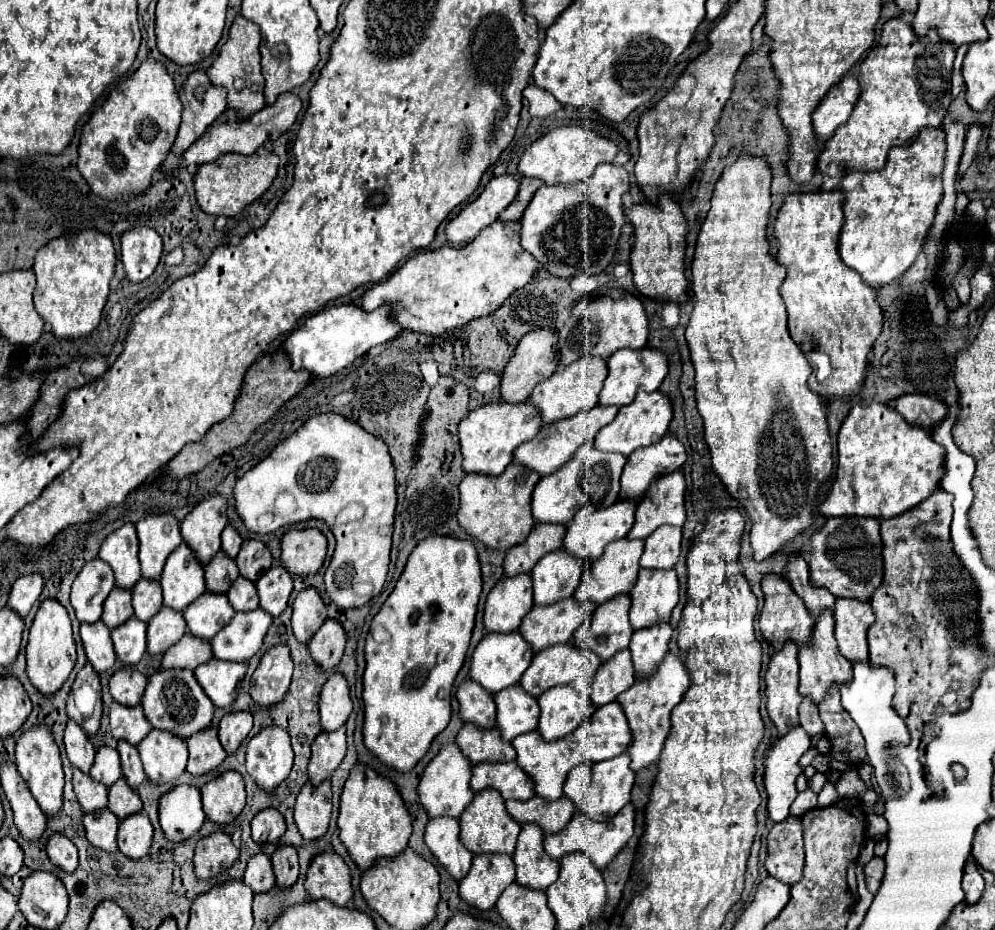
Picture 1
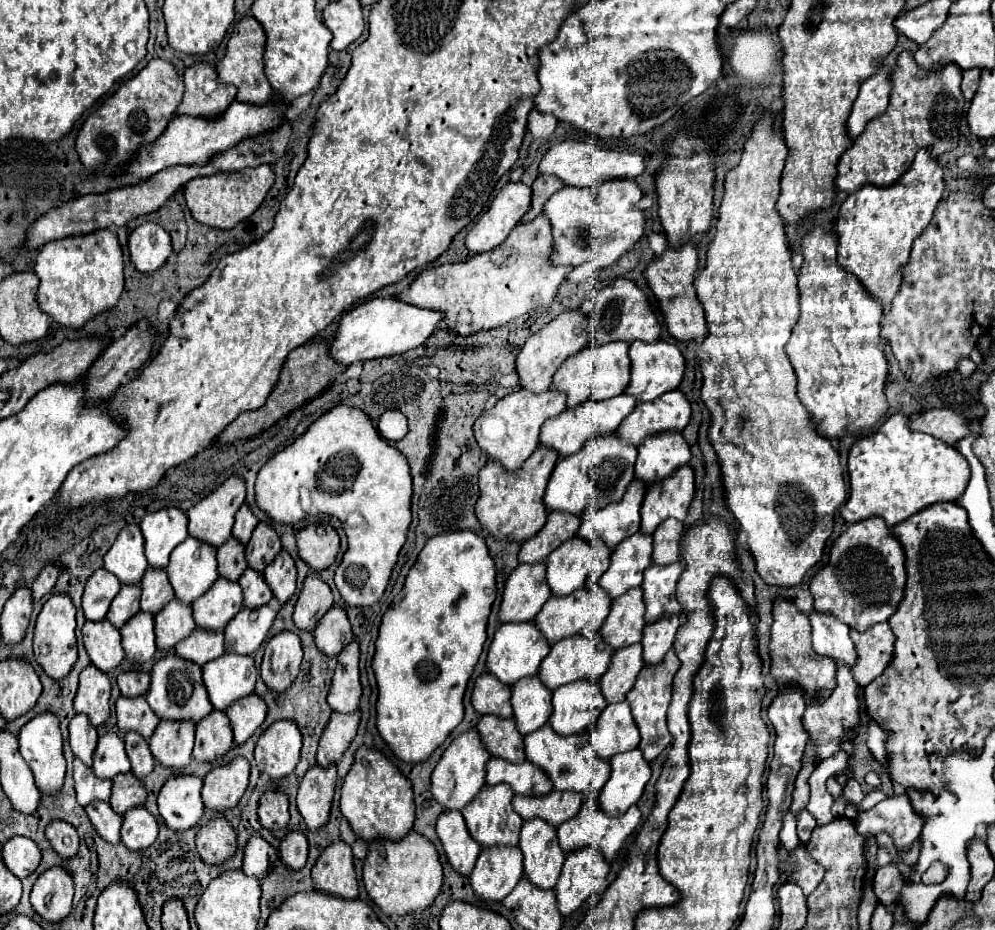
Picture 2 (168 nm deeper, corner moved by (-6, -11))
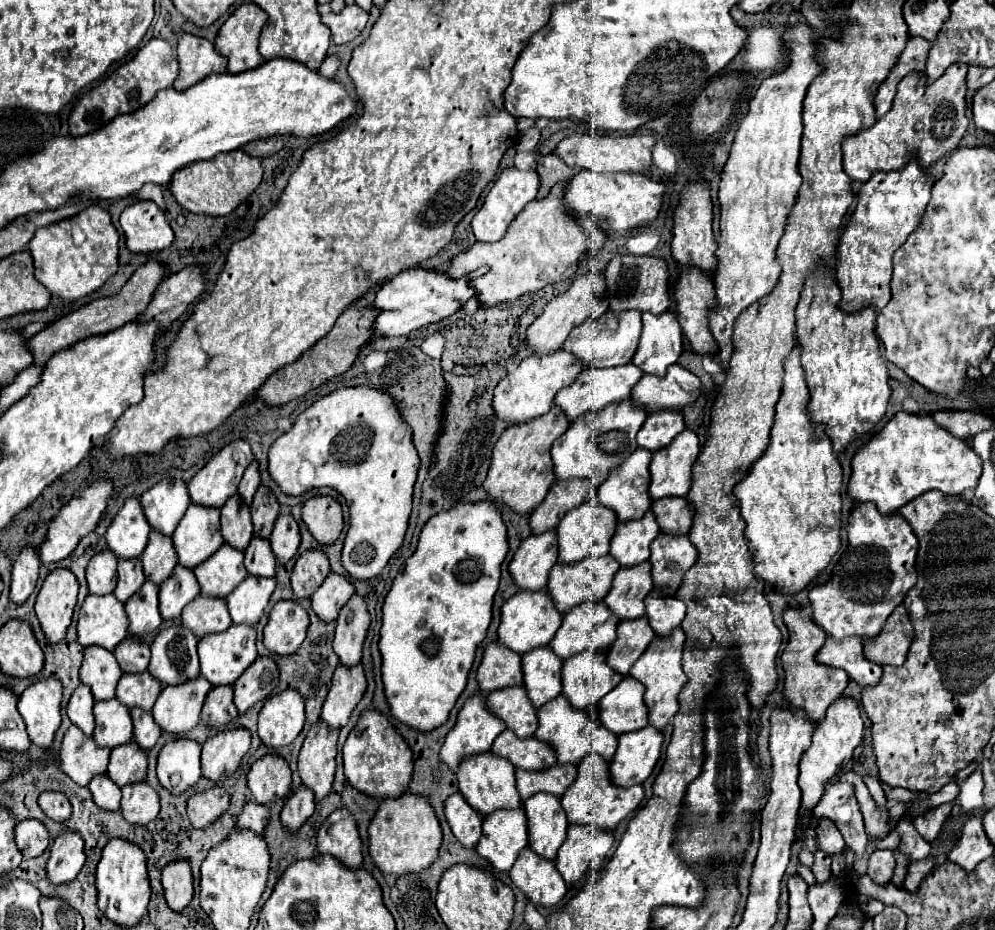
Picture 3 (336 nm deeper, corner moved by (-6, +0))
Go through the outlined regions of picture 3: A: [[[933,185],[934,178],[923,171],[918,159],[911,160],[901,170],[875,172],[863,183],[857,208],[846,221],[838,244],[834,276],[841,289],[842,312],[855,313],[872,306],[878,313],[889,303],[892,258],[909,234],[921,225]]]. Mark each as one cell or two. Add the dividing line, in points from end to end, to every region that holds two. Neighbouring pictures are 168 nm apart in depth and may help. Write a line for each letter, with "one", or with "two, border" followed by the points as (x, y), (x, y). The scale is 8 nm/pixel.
A: one

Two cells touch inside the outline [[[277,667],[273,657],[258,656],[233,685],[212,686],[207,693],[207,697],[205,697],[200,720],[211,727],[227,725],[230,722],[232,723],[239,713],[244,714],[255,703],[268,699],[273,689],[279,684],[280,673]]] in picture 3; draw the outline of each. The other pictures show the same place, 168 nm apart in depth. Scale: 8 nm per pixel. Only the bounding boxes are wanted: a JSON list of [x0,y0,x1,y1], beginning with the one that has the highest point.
[[233,656,279,714],[200,685,240,727]]

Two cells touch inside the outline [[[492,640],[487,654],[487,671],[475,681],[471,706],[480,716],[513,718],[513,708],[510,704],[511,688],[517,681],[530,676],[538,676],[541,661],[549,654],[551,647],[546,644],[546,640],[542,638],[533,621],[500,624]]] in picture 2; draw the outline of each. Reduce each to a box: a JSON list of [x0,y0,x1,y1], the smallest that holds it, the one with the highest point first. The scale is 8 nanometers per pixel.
[[486,621,551,688],[471,673,513,718]]

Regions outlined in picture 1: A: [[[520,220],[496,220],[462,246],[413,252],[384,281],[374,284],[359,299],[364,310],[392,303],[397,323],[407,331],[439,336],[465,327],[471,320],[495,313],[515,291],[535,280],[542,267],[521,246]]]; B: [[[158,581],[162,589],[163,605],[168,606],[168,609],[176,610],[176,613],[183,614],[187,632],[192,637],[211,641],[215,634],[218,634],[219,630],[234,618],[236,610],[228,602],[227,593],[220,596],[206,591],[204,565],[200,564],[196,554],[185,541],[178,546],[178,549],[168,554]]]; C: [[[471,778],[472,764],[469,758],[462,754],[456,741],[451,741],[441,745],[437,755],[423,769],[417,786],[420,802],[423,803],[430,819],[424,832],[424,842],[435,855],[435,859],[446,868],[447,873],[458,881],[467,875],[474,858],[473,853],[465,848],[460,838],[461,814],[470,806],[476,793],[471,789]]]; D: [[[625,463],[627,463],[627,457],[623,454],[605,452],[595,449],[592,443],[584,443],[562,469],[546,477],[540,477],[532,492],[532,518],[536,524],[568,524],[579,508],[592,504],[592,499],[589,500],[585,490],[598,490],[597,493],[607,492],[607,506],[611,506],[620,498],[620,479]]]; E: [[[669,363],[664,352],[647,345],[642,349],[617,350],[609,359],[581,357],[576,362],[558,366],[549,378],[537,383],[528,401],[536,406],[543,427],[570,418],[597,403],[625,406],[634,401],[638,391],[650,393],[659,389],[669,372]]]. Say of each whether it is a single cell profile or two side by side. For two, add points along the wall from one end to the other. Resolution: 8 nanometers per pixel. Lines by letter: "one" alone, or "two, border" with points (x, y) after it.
A: one
B: two, border (205, 591), (196, 597), (182, 612)
C: two, border (459, 818), (437, 816), (430, 819)
D: one
E: two, border (608, 359), (607, 375), (598, 394), (599, 402)

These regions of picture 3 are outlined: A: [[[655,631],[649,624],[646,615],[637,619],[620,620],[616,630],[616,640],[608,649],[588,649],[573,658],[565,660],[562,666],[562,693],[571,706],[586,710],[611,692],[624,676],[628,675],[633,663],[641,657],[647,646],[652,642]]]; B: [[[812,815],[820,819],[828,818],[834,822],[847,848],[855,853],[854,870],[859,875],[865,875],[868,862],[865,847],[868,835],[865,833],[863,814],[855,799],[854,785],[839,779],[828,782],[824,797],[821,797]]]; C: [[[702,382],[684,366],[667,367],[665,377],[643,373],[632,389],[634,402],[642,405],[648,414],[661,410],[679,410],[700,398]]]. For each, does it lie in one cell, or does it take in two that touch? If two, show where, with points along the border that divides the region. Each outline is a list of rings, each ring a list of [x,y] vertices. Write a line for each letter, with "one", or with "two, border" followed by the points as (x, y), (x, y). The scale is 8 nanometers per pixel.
A: two, border (607, 650), (606, 661), (608, 664), (624, 675)
B: one
C: one

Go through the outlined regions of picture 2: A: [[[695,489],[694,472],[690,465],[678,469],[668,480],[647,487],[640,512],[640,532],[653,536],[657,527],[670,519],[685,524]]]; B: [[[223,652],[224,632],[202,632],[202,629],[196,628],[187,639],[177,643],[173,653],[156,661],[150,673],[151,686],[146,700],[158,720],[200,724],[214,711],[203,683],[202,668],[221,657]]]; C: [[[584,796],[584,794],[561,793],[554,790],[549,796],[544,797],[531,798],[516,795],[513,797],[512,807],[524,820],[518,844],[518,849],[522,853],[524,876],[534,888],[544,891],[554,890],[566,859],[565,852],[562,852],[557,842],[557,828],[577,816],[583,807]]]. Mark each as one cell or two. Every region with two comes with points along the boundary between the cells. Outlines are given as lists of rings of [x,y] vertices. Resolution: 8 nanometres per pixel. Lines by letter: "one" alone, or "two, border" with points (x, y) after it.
A: one
B: two, border (173, 653), (182, 659), (192, 661), (201, 668)
C: two, border (524, 821), (538, 817), (556, 829)

